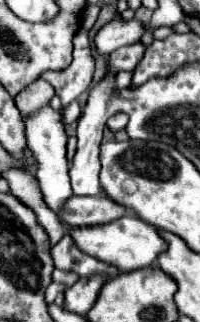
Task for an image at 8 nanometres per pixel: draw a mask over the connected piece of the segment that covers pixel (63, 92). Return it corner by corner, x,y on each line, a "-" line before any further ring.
81,28
75,34
75,50
73,50
71,66
63,72
45,72
41,76
43,80
47,80
55,88
55,94
61,98
61,122
63,122
63,108
69,106
73,100
77,100
81,96
81,92
85,92
91,86
93,74
95,74
95,58
93,58
93,46
91,46
91,40
89,40
89,30

